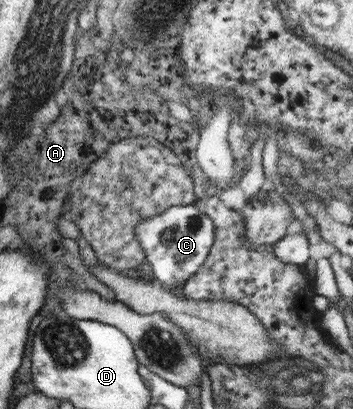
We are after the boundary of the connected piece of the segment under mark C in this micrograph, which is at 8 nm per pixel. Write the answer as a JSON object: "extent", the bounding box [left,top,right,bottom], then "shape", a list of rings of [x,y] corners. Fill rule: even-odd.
{"extent":[135,204,214,291],"shape":[[[194,204],[176,205],[159,215],[139,220],[135,233],[151,265],[154,279],[165,289],[178,291],[204,264],[214,244],[212,219],[197,210]]]}

